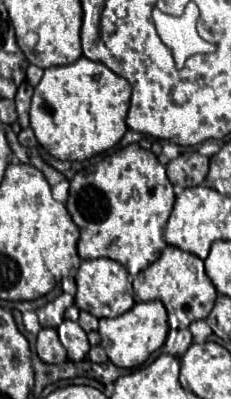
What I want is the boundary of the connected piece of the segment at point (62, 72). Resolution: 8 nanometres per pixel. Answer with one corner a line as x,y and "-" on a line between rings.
81,56
73,64
65,66
51,66
45,68
45,74
41,82
35,86
33,98
31,98
31,128
35,132
37,142
57,160
71,160
71,162
81,162
87,158
93,158
109,148
113,148
123,134
127,132
127,110
129,110
129,100
131,100
131,84
111,72
105,64
87,60

